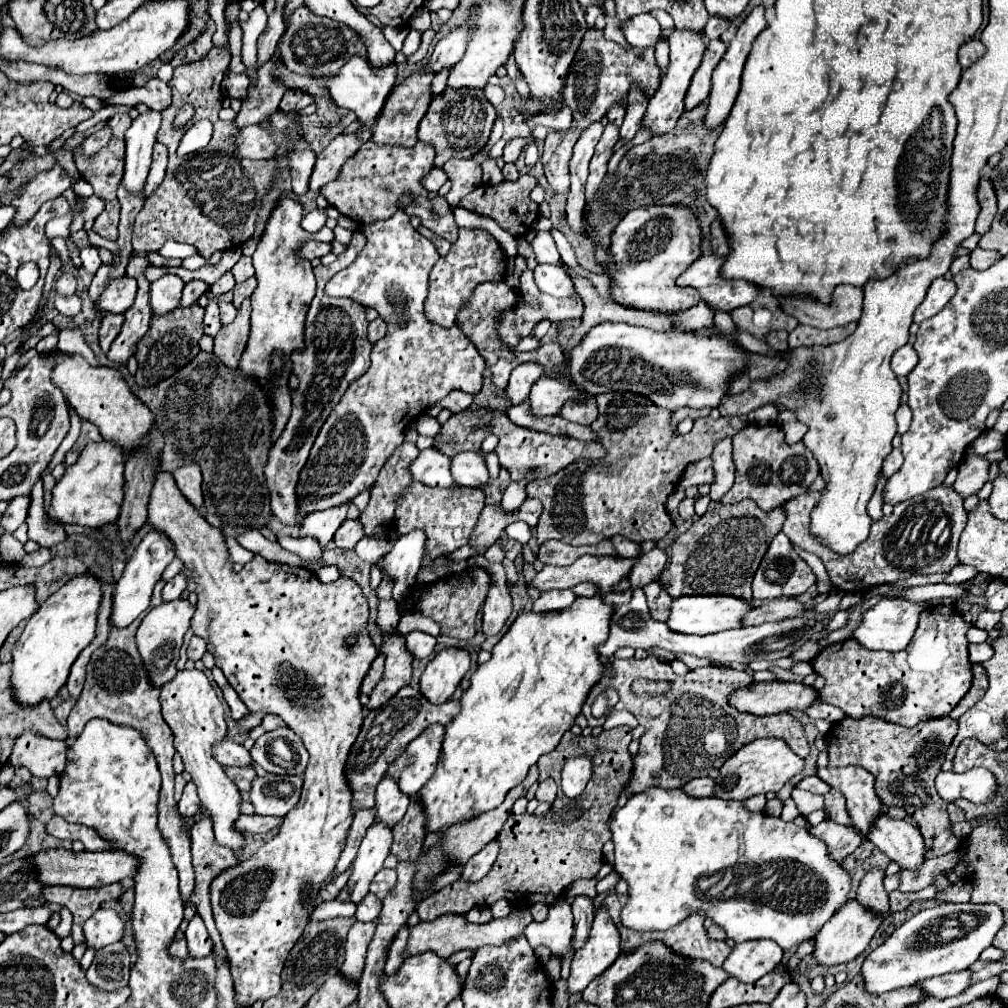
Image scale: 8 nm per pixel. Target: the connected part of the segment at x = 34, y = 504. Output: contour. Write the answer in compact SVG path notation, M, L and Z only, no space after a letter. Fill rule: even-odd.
M40 479L30 493L31 509L27 517L29 525L29 539L37 541L41 547L55 547L57 543L65 541L67 533L61 525L51 525L45 519L43 482Z

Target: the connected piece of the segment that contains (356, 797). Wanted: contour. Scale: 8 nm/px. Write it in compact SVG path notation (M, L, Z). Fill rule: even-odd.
M409 685L399 689L399 693L395 697L391 697L383 707L379 707L375 711L367 711L365 721L359 731L359 737L353 743L349 757L347 757L347 765L345 765L345 779L351 789L353 813L359 809L371 809L375 805L377 783L383 779L391 761L395 761L403 753L407 743L411 743L417 735L421 735L421 731L425 731L433 723L447 725L447 721L451 721L451 717L455 717L457 711L459 711L459 701L431 705L425 697L421 697L421 693L417 689L413 689Z

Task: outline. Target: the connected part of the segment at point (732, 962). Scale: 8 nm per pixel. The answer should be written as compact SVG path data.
M745 941L737 943L723 969L741 983L755 983L771 973L783 961L783 949L775 941Z

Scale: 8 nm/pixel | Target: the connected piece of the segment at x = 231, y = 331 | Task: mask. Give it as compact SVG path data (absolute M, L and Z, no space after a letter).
M245 299L235 321L229 325L223 325L221 331L215 337L215 349L213 353L219 357L219 361L229 367L235 369L237 361L247 345L247 337L249 337L249 313L251 313L251 301Z

